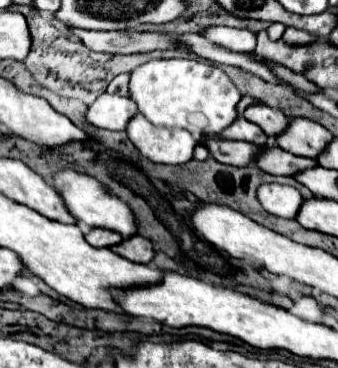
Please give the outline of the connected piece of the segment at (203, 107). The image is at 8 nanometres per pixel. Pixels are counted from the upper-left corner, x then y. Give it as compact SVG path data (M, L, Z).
M155 59L137 67L131 75L131 99L137 103L153 125L181 127L193 133L195 139L201 135L219 135L233 121L241 119L237 103L241 93L233 81L215 65L199 63L193 59Z

